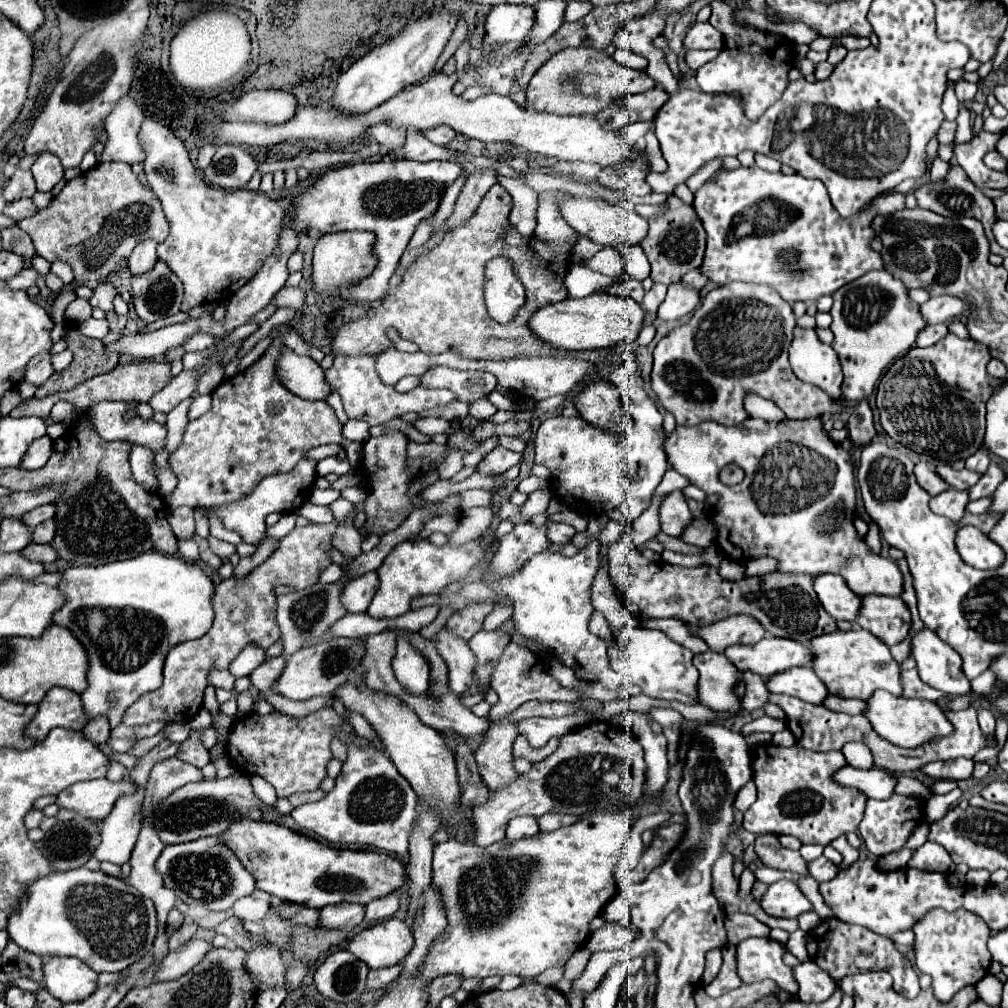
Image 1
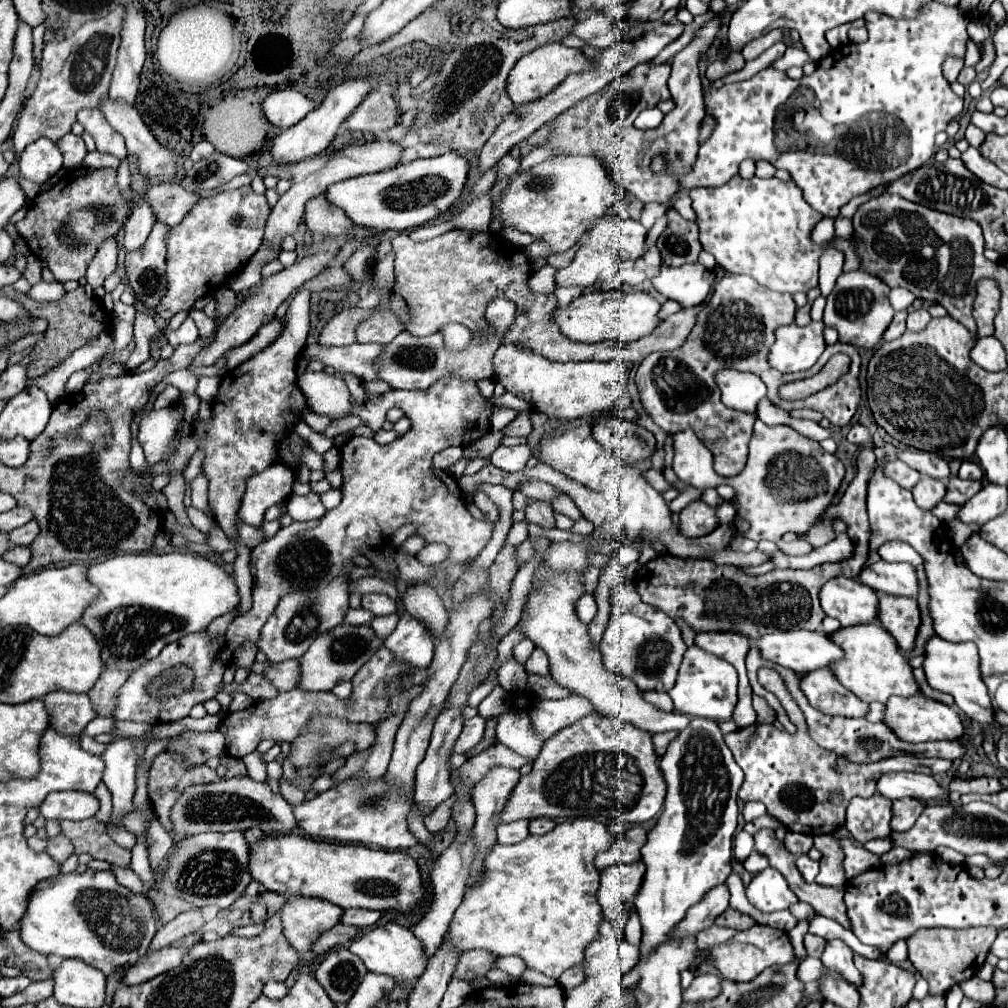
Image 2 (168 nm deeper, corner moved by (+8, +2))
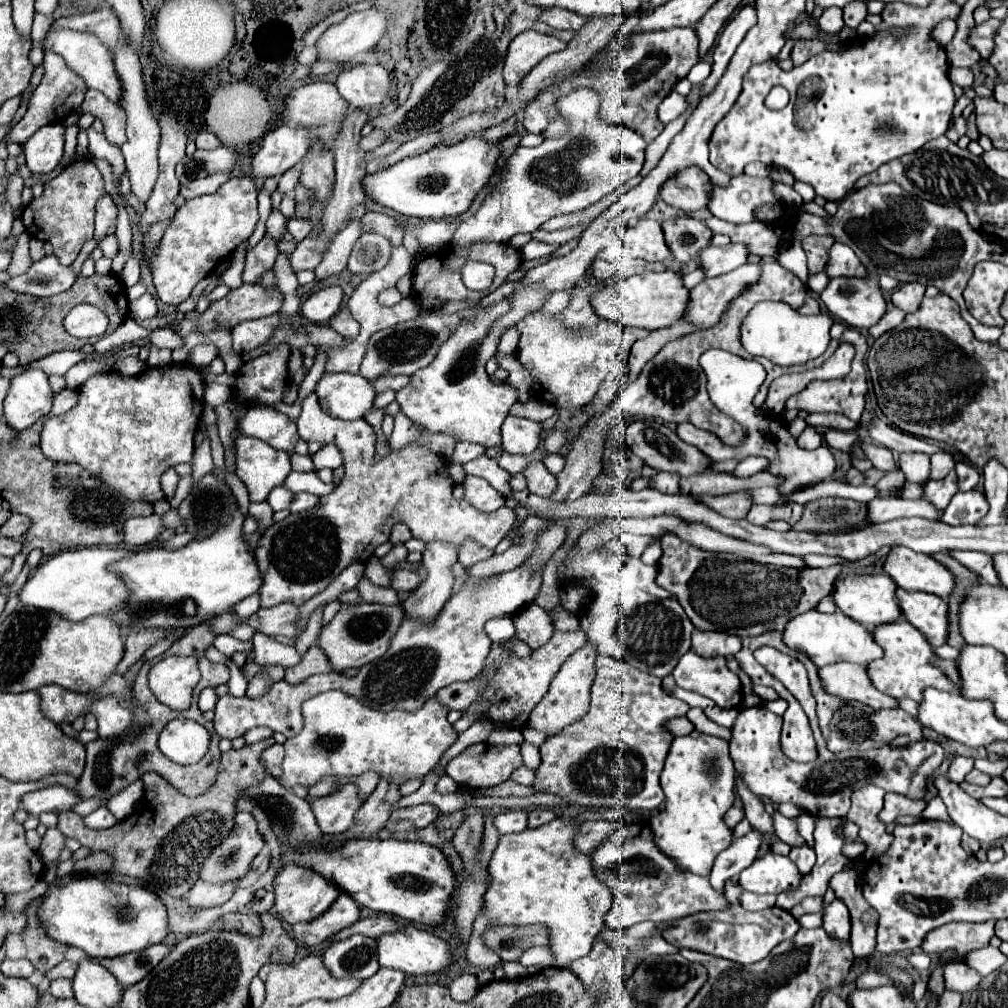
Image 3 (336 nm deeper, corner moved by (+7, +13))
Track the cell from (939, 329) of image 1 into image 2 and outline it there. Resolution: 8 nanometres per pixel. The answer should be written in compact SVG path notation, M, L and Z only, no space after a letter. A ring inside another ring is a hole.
M912 308L908 314L908 330L910 332L922 332L930 320L932 320L932 316L928 314L928 310Z

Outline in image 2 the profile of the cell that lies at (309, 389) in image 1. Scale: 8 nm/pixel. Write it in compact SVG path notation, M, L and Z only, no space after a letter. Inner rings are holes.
M304 370L296 378L308 406L316 414L328 414L330 418L344 418L350 410L350 392L338 376L330 376L324 370Z

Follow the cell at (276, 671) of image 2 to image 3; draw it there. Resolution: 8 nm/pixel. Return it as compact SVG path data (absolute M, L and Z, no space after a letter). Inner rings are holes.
M313 645L295 667L285 671L285 681L297 685L307 677L311 677L313 673L329 673L329 671L333 671L333 667L331 663L327 663L327 655L323 655L321 647Z

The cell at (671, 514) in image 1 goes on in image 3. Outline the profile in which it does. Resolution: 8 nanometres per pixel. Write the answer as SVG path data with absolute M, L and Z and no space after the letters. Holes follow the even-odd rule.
M739 491L739 493L731 493L731 495L721 495L721 497L697 497L699 501L703 501L705 505L709 505L711 509L715 509L717 513L725 515L725 517L733 517L733 519L745 519L749 509L753 507L753 497L751 491Z

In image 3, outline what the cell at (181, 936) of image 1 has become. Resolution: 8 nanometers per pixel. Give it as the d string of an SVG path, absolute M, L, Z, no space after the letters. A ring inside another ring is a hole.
M57 979L51 983L51 995L55 997L73 997L73 985L71 979Z

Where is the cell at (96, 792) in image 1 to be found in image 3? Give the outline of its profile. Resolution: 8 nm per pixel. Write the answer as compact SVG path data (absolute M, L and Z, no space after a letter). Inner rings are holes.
M51 785L51 787L39 789L39 791L31 791L31 793L23 795L21 807L23 807L29 815L39 817L39 815L45 813L45 811L51 811L51 813L67 811L67 809L71 809L77 801L81 801L81 799L79 799L73 791L69 791L67 787L63 787L63 785Z

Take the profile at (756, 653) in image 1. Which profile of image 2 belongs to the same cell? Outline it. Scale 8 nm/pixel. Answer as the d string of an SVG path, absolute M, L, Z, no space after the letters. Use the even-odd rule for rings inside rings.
M808 630L774 632L774 634L762 636L758 642L754 642L754 646L758 646L762 658L766 658L774 664L780 664L784 668L790 668L798 674L804 674L804 672L810 672L816 668L824 668L830 662L836 662L842 658L842 650L834 642L830 642L830 638L822 630L816 630L816 632L808 632Z

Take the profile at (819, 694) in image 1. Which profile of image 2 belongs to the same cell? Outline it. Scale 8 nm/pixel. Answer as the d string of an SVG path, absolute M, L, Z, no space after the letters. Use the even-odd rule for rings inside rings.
M828 668L812 670L810 674L800 674L802 692L808 702L824 712L824 714L840 714L840 716L864 716L868 704L856 698L850 690L846 690Z

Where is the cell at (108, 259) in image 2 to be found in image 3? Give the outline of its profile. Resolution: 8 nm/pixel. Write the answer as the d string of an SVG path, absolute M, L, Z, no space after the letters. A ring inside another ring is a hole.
M103 195L97 203L97 215L95 215L95 237L103 239L105 235L115 233L115 221L117 221L117 207L113 203L111 195Z

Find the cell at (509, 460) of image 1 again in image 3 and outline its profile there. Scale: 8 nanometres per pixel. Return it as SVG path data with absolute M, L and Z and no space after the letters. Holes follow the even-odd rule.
M509 415L503 423L503 449L509 453L529 455L537 449L541 423Z

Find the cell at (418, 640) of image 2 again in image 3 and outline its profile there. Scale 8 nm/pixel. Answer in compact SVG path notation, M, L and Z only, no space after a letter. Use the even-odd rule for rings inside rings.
M427 543L423 551L423 567L427 571L425 579L417 587L413 595L409 595L403 603L407 617L431 621L453 591L453 571L451 567L457 563L457 547L451 543Z

